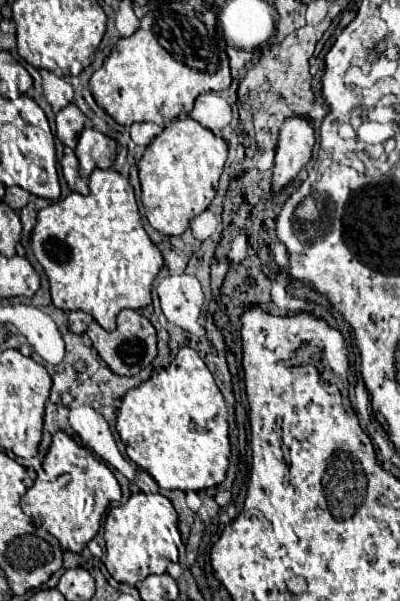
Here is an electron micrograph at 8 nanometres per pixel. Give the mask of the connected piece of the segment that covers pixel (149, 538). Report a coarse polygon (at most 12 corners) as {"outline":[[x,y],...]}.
{"outline":[[159,493],[105,519],[105,567],[135,585],[178,562],[178,515]]}

